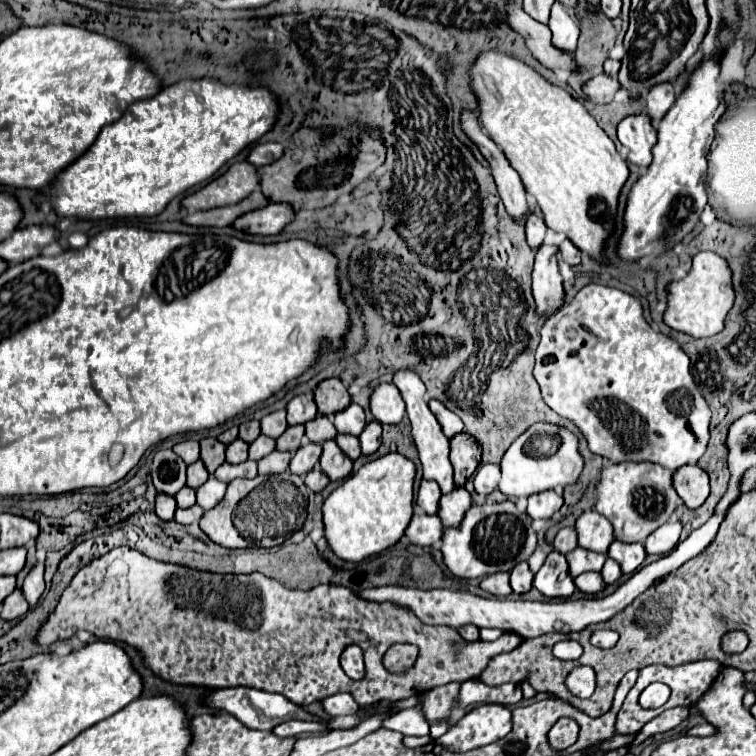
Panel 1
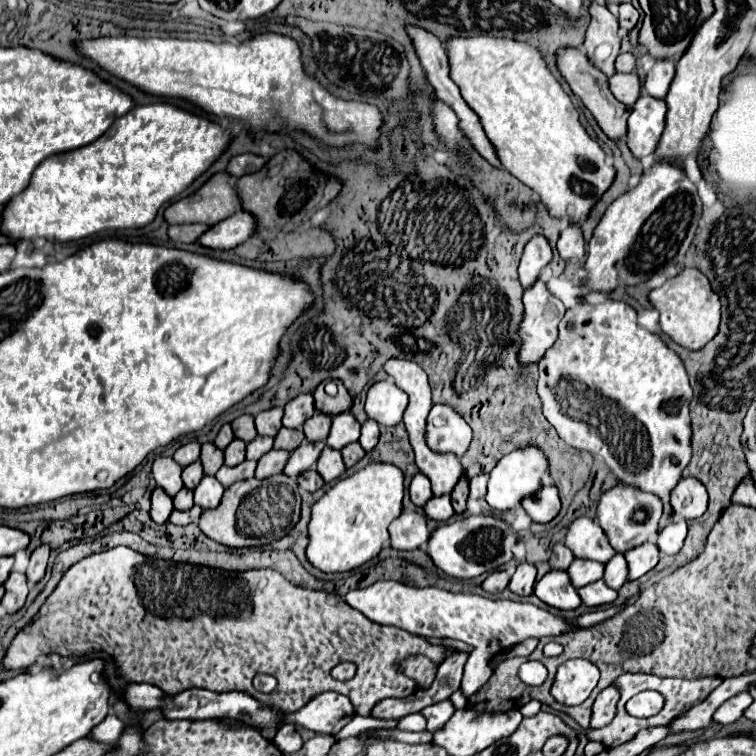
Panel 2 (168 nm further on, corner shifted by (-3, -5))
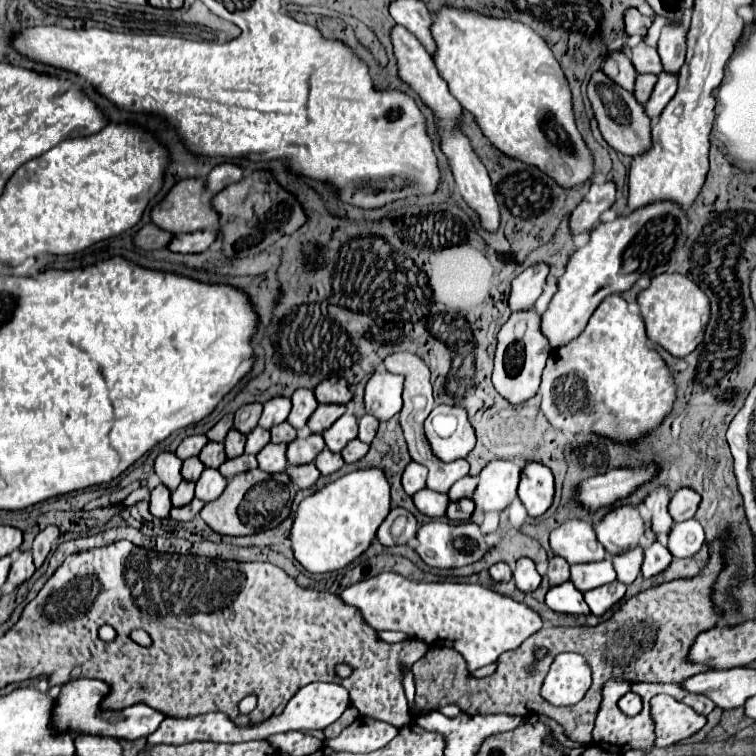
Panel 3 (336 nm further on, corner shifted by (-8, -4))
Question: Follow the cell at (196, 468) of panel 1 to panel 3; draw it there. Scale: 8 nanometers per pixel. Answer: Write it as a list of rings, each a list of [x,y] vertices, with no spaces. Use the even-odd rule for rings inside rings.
[[[193,456],[193,458],[187,458],[187,460],[183,460],[181,476],[183,476],[185,480],[197,482],[197,478],[201,476],[201,472],[203,472],[203,470],[205,470],[205,466],[199,462],[199,458],[197,458],[197,456]]]

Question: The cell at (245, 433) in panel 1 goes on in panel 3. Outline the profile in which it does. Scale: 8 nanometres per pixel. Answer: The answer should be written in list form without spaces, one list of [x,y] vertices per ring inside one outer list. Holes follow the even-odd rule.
[[[259,402],[241,406],[241,408],[235,412],[235,428],[237,428],[241,434],[249,434],[249,430],[253,430],[253,428],[257,426],[259,416],[261,416],[261,410],[263,410],[263,406],[261,406]]]

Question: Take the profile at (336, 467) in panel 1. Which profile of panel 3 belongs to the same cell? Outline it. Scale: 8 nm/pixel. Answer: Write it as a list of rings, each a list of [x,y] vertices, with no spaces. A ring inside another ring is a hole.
[[[327,448],[321,450],[319,456],[315,458],[315,466],[317,466],[317,470],[319,470],[323,476],[329,476],[329,474],[337,472],[343,464],[345,464],[345,462],[343,462],[341,454],[335,454],[335,452],[327,450]]]

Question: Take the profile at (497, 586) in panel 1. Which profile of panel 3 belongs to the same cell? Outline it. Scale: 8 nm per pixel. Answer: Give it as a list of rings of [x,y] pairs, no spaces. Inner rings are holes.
[[[503,562],[493,564],[493,566],[489,568],[489,574],[491,574],[491,578],[497,580],[497,582],[509,582],[509,580],[513,578],[513,576],[511,576],[511,568],[509,568],[507,564],[503,564]]]

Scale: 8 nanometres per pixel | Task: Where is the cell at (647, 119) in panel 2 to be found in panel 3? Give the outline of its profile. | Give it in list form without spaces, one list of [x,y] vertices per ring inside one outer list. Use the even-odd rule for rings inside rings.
[[[663,72],[655,84],[655,90],[649,98],[649,102],[645,104],[645,112],[649,114],[649,118],[657,118],[657,114],[661,114],[661,110],[665,108],[665,102],[669,102],[669,98],[673,98],[673,94],[677,92],[677,78],[679,74],[671,74],[671,72]]]

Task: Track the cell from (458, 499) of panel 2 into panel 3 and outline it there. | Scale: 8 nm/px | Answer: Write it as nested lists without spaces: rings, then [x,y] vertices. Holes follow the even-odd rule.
[[[463,498],[461,502],[451,502],[447,506],[447,518],[453,522],[465,522],[471,518],[473,508],[475,508],[473,500],[469,500],[469,498]]]

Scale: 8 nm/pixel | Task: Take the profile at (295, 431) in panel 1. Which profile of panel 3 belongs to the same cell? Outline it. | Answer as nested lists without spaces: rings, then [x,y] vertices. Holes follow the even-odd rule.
[[[281,422],[281,424],[273,426],[269,432],[271,432],[271,442],[289,444],[289,442],[293,442],[293,438],[297,438],[297,432],[293,426],[289,426],[289,422]]]

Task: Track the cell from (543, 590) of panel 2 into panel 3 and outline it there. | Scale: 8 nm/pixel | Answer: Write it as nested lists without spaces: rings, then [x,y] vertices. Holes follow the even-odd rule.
[[[571,582],[549,588],[545,602],[551,610],[555,610],[559,614],[575,614],[575,616],[591,614],[589,606],[583,600],[583,594]]]

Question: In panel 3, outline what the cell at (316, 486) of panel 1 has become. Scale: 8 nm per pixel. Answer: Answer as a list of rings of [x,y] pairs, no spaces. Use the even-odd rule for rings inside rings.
[[[313,462],[309,464],[301,464],[301,466],[291,466],[287,470],[289,478],[293,484],[297,484],[299,488],[309,488],[317,478],[319,478],[319,470],[315,468]]]

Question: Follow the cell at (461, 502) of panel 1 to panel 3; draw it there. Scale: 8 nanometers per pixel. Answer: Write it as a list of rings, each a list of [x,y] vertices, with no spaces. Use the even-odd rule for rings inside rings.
[[[423,488],[417,494],[413,494],[413,504],[417,506],[419,512],[423,512],[431,518],[439,518],[439,516],[445,514],[445,510],[449,506],[449,500],[445,498],[445,494],[437,494],[429,488]]]

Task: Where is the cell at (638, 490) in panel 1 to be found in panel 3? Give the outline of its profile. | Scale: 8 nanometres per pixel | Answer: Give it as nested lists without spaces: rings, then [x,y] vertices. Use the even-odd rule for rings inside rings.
[[[619,506],[595,526],[595,532],[605,550],[615,556],[637,548],[645,526],[637,506]]]

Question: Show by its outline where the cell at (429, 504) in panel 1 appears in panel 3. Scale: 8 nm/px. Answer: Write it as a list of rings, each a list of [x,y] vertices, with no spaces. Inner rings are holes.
[[[409,462],[403,470],[403,476],[401,476],[401,484],[403,484],[403,490],[413,496],[417,490],[425,488],[425,466],[417,464],[417,462]]]

